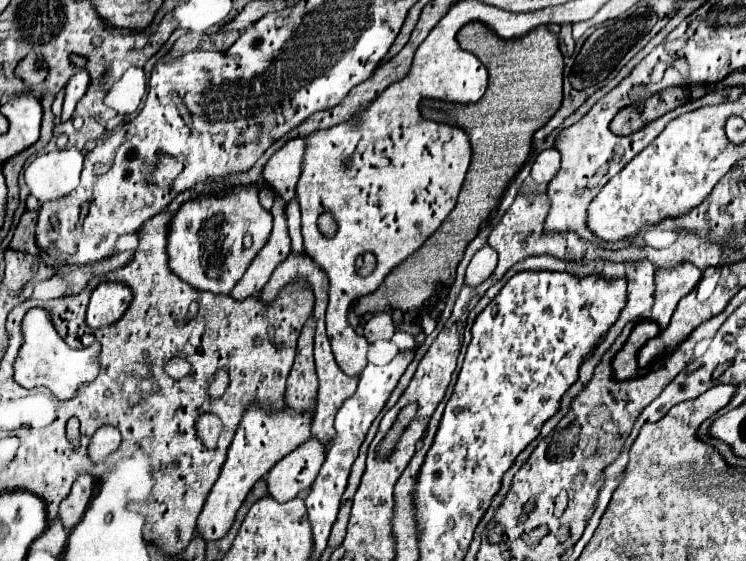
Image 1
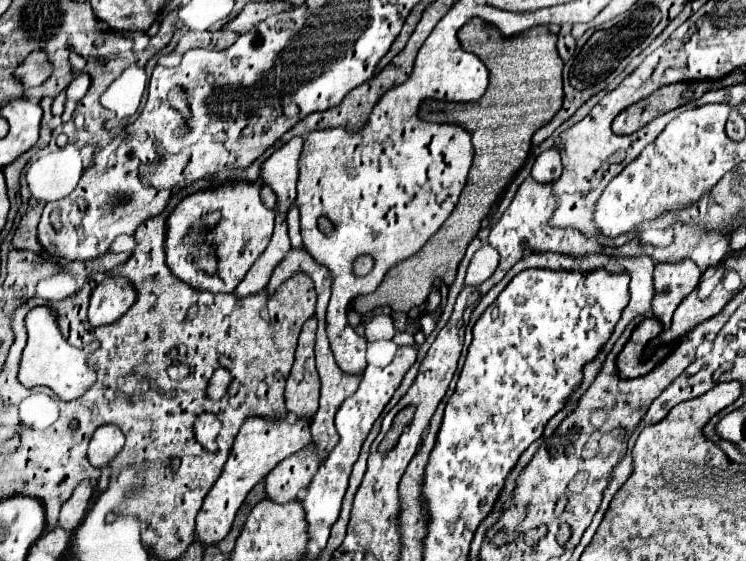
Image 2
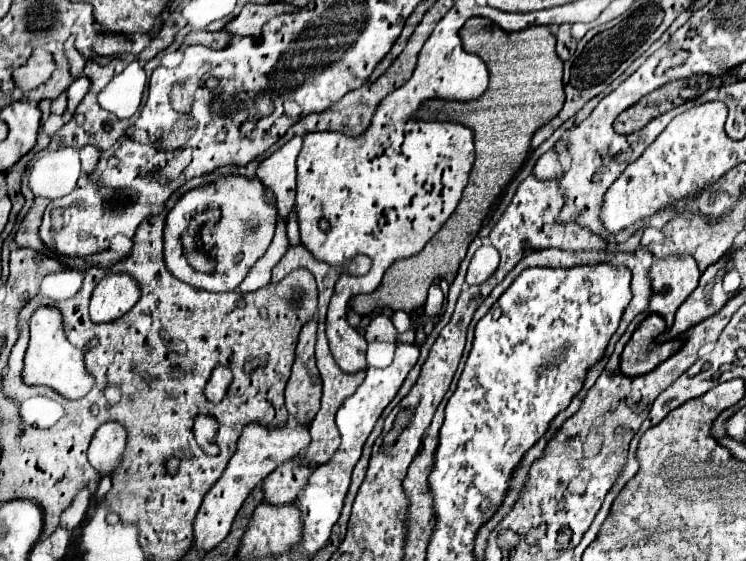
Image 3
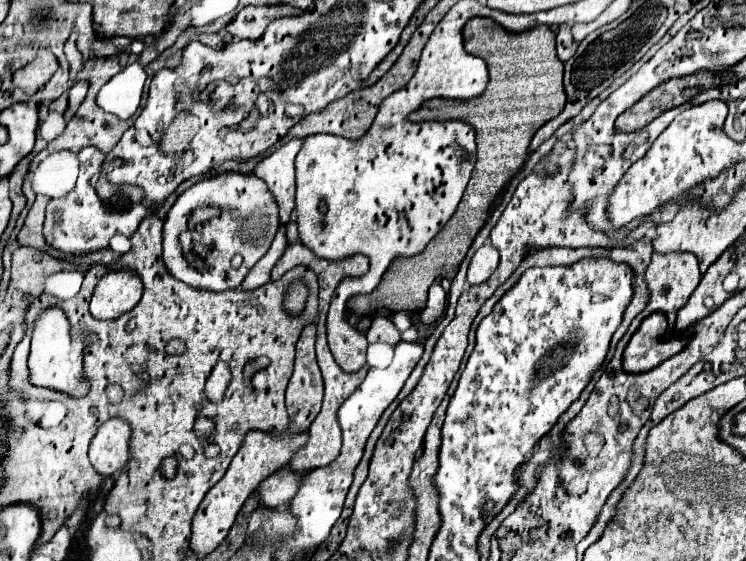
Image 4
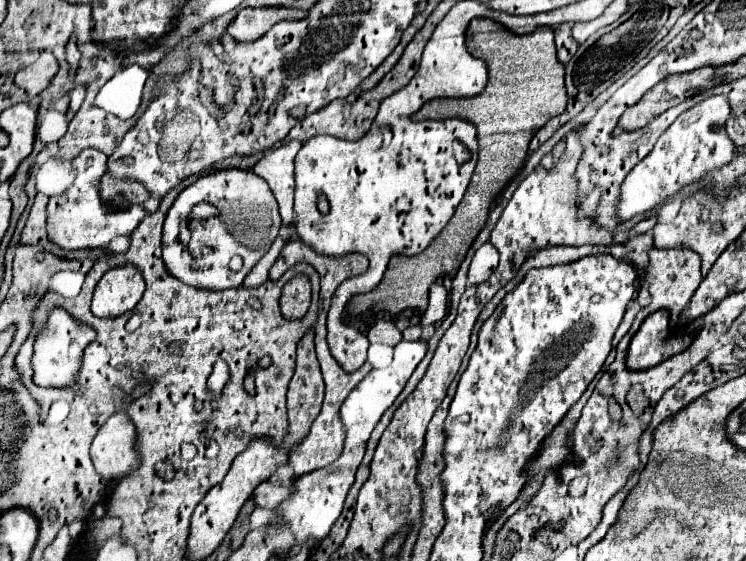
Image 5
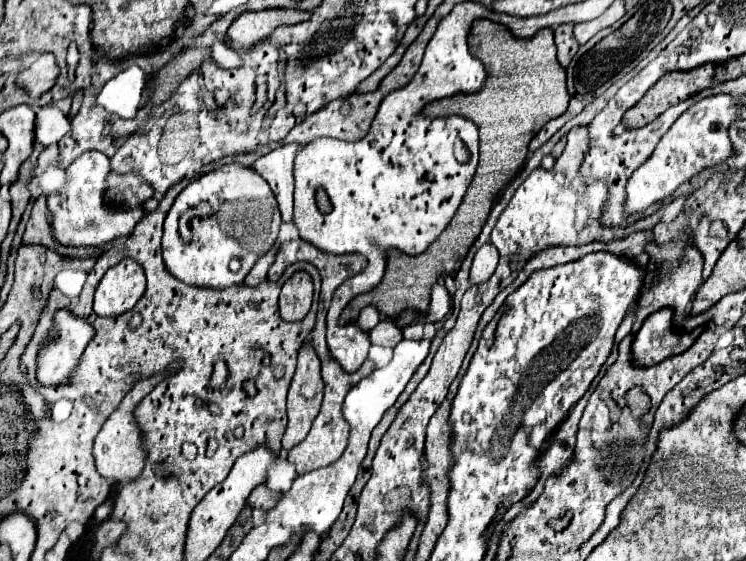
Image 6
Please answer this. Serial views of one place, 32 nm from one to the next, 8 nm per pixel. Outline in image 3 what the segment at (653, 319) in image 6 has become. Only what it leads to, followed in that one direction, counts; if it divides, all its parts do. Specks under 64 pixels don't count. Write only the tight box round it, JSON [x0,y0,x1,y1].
[620,314,682,376]

